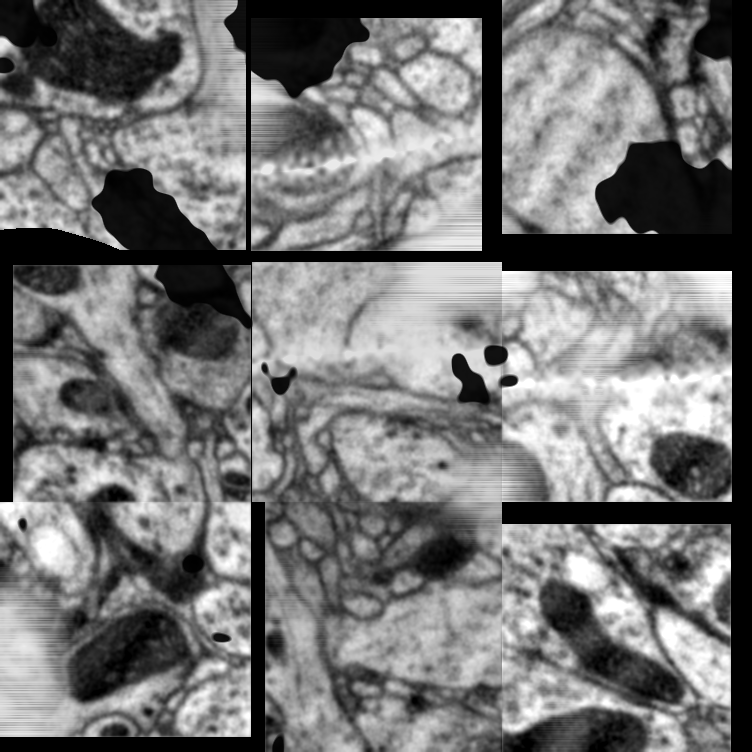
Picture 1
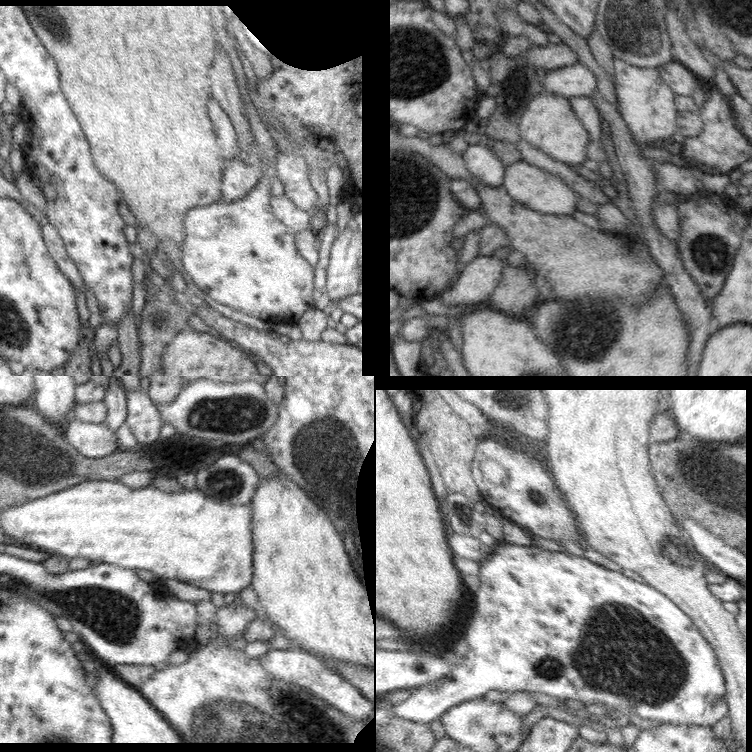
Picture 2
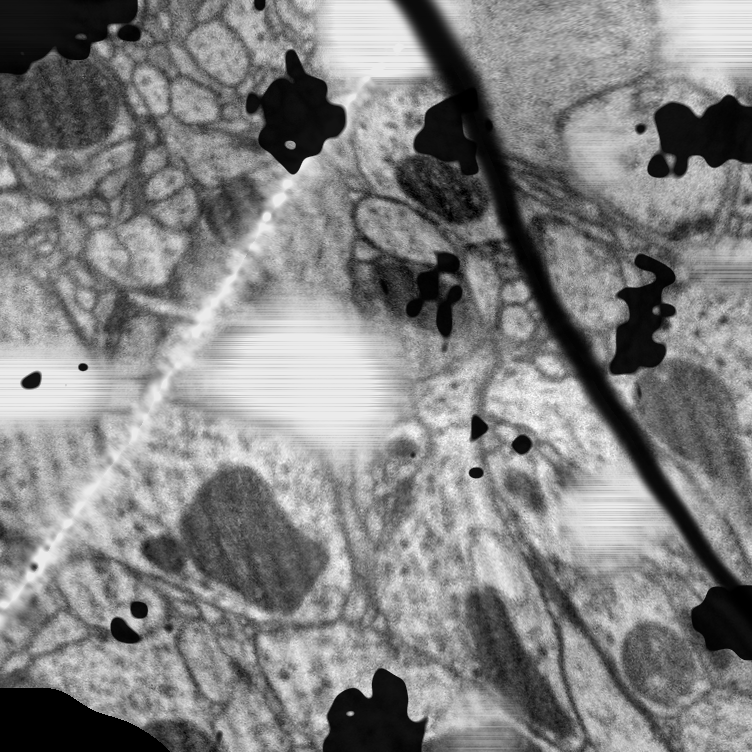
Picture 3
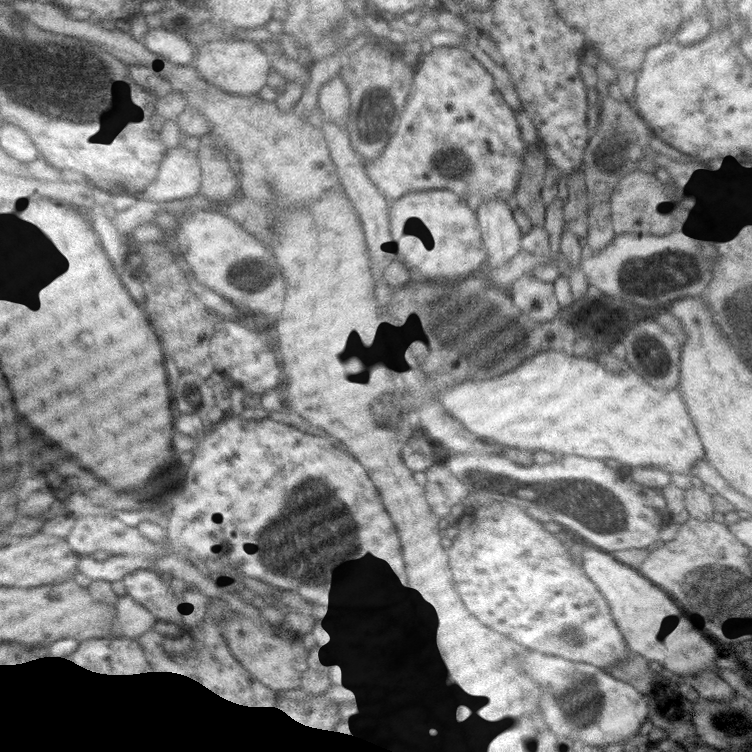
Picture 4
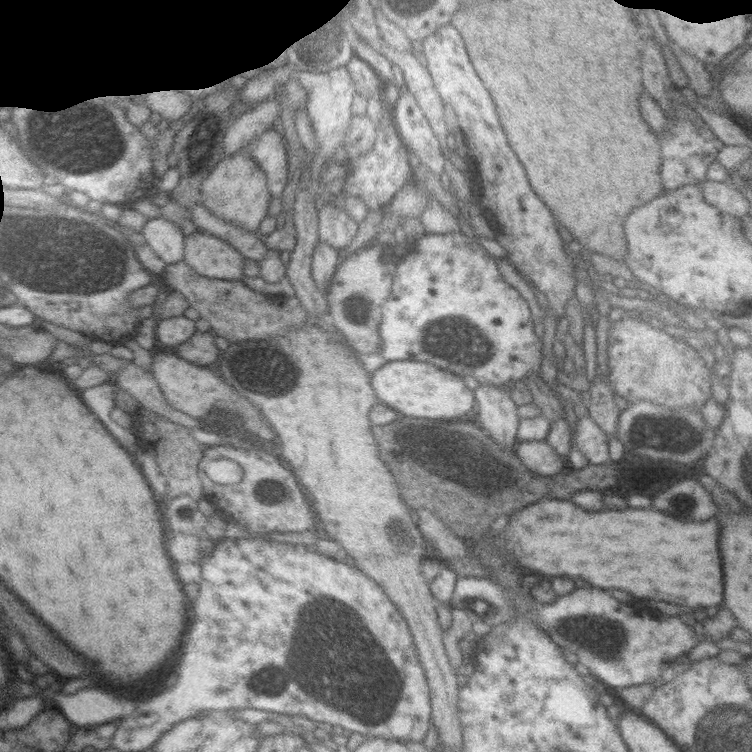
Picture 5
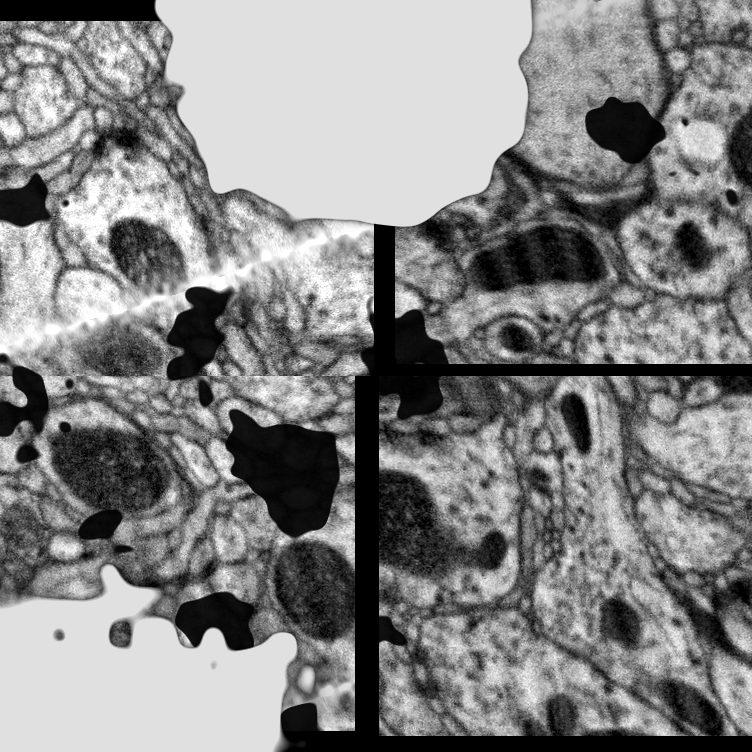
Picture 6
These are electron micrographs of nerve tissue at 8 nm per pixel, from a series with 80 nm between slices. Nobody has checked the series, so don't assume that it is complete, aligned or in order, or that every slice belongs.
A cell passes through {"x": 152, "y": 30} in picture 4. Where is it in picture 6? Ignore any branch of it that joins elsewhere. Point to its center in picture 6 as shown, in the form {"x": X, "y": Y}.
{"x": 194, "y": 455}

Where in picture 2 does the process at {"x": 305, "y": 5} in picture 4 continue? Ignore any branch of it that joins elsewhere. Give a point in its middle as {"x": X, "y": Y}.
{"x": 644, "y": 101}

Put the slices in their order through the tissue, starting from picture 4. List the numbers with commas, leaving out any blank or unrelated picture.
4, 2, 5, 3, 1, 6

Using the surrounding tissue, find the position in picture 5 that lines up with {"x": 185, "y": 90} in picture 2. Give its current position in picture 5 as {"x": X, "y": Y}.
{"x": 619, "y": 103}

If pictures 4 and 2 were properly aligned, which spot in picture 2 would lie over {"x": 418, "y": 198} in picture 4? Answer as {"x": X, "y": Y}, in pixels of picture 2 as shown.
{"x": 742, "y": 330}

